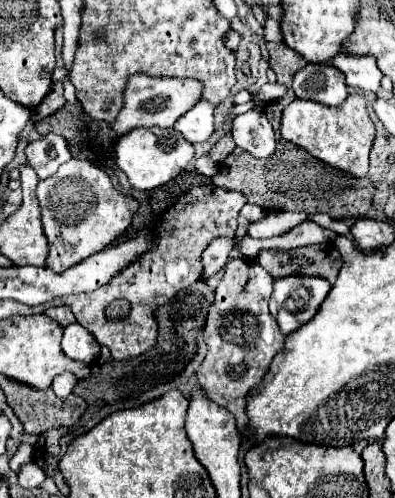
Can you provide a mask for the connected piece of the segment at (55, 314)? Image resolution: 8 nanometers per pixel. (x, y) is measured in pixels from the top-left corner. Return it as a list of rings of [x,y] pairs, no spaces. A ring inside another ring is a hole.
[[[66,305],[50,307],[50,309],[46,309],[44,313],[46,313],[48,317],[52,317],[52,319],[56,319],[60,325],[68,325],[68,323],[72,323],[72,311],[70,311],[70,307],[66,307]]]

